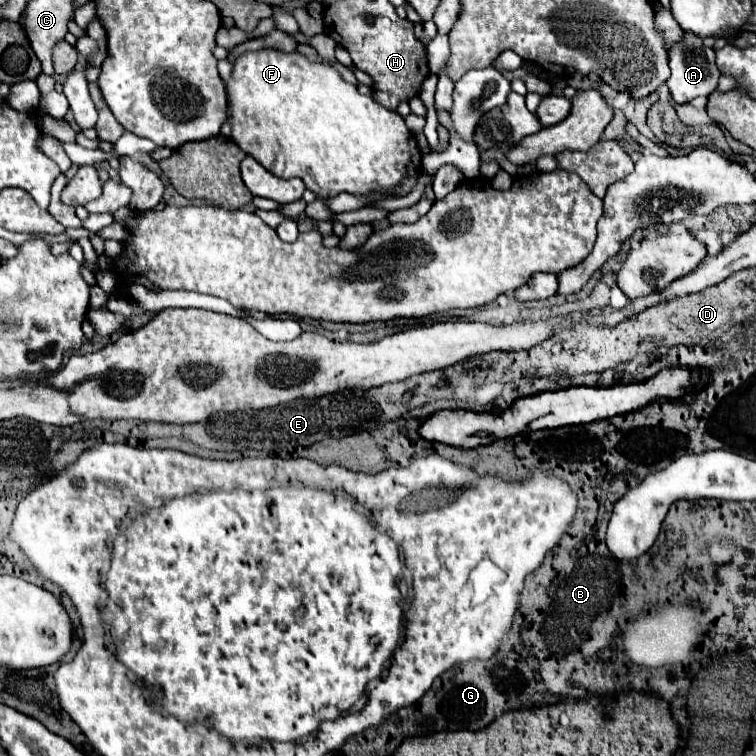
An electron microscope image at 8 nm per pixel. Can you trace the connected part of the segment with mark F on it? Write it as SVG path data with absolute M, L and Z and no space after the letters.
M257 50L257 52L245 52L241 54L235 64L233 64L233 72L231 72L231 80L227 82L227 94L229 94L229 110L231 110L231 126L233 126L233 134L231 138L235 140L235 144L249 156L253 156L259 164L263 164L271 174L279 176L279 178L301 178L305 182L305 186L317 194L317 198L331 198L331 196L337 196L341 192L349 192L349 194L355 194L355 196L369 196L373 192L377 194L389 194L393 190L397 190L401 186L401 182L407 178L407 176L413 176L413 174L419 174L421 172L421 152L419 152L419 146L417 146L417 140L415 136L407 130L405 126L405 120L393 112L393 110L387 110L383 108L381 104L377 104L371 96L363 96L357 92L357 88L353 84L347 84L341 74L327 66L327 64L317 64L317 62L309 62L303 54L299 52L291 52L291 54L285 54L285 52L279 52L279 50Z

